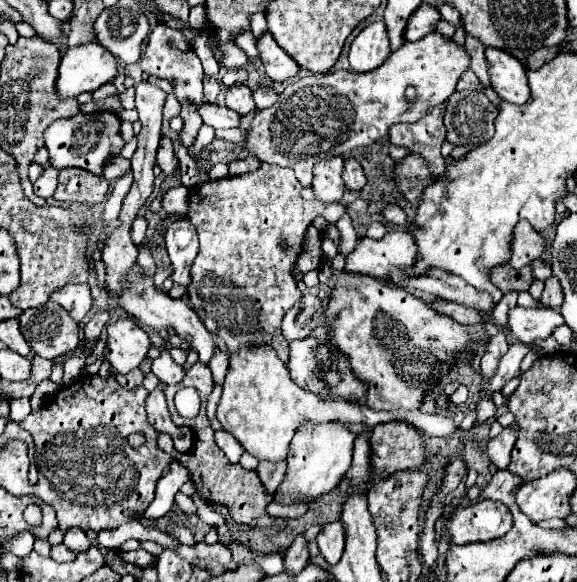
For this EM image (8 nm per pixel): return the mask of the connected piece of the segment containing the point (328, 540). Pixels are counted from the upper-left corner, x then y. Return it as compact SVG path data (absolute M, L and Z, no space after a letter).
M341 520L323 524L321 532L317 534L317 546L329 566L335 566L341 560L343 542L345 542L345 530Z

